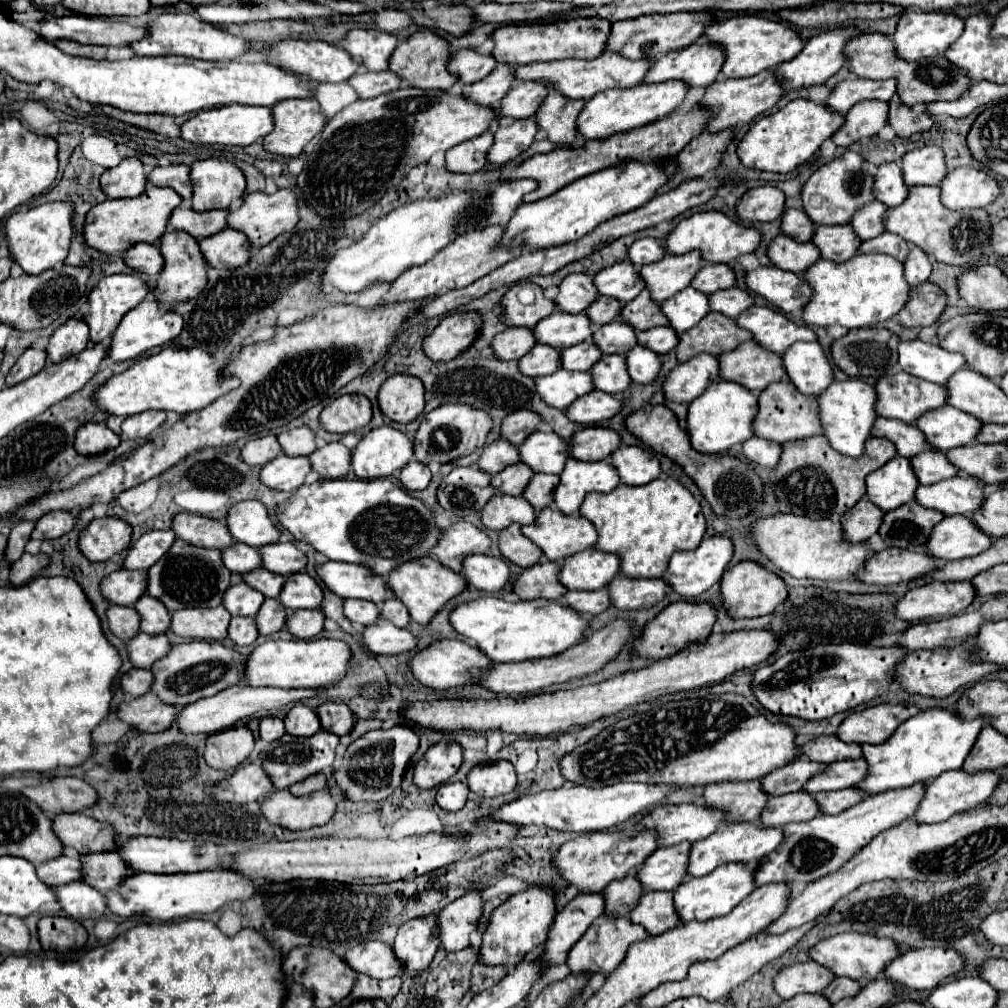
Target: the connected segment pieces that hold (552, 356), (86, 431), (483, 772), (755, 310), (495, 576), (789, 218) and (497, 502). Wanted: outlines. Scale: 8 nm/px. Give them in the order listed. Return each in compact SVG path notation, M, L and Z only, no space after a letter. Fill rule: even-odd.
M535 345L527 355L519 359L519 371L527 377L541 377L541 375L551 375L553 371L559 369L557 361L557 349L547 347L547 345Z
M87 423L87 425L81 425L81 429L77 429L73 447L79 455L97 455L107 449L115 449L119 443L121 443L119 435L115 435L105 425Z
M497 761L473 767L467 775L467 785L479 797L497 797L515 789L517 775L509 761Z
M749 307L737 319L737 325L753 335L753 341L773 353L783 353L795 341L815 341L815 333L805 325L795 325L785 315L769 307Z
M469 555L463 559L463 579L479 591L501 591L509 579L509 567L503 559L491 555Z
M785 207L781 217L781 233L789 235L795 241L809 241L813 235L813 223L801 209Z
M493 495L485 509L481 511L481 523L487 529L507 529L511 523L531 525L535 521L535 509L523 497L509 495Z

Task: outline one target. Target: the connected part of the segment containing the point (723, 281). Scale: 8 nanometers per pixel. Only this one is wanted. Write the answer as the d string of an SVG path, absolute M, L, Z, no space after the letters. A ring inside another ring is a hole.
M709 263L697 271L697 275L691 281L691 287L709 295L719 289L733 287L733 283L735 283L735 273L731 271L729 265Z

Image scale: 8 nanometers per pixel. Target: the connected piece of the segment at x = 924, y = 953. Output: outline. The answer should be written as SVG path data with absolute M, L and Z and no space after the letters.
M925 947L911 949L899 957L895 957L883 971L883 977L899 987L909 989L935 989L945 977L961 971L965 961L961 961L959 953L953 949Z

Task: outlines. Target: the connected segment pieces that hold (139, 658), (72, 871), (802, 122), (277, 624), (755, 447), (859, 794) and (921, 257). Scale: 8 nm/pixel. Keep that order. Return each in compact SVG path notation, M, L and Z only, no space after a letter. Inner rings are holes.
M139 633L127 643L129 661L139 669L149 669L163 653L169 651L169 641L165 635L145 635Z
M59 855L53 861L45 861L37 867L37 877L45 883L45 885L65 885L71 881L79 881L79 861Z
M795 99L787 103L783 109L767 117L761 117L743 137L743 141L737 147L737 153L739 159L751 169L789 173L797 165L805 163L825 139L833 137L833 133L843 127L843 123L845 123L845 115L831 111L827 105L813 103L809 99Z
M265 599L255 621L257 621L257 629L261 635L271 635L277 633L283 623L285 623L287 611L281 607L281 603L277 599Z
M751 437L743 443L741 455L749 463L757 463L757 465L763 465L763 467L775 467L777 461L779 461L779 455L781 455L781 445L767 441L767 439Z
M847 787L847 789L841 789L841 791L821 791L821 793L815 795L823 813L827 813L827 815L841 813L843 809L849 809L849 807L861 803L865 797L867 797L867 793L859 787L857 789Z
M917 245L911 247L907 259L903 261L903 275L905 275L905 281L913 287L913 285L921 285L927 281L931 273L931 263L929 263L929 257L917 249Z

